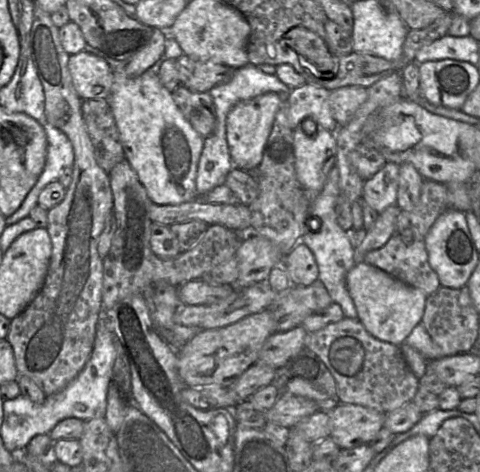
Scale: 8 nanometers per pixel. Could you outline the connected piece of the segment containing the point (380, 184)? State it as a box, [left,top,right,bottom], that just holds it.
[362,161,399,213]

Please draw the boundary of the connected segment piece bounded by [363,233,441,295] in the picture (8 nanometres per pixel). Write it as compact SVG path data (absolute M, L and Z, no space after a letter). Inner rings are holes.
M394 233L384 246L369 251L363 262L422 290L426 295L431 295L441 286L436 272L429 265L424 240L406 243Z

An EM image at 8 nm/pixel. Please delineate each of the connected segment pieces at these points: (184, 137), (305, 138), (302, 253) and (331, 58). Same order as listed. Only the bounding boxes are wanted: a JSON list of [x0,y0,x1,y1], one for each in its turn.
[[109,68,204,205],[293,123,336,196],[284,242,319,286],[285,26,335,71]]

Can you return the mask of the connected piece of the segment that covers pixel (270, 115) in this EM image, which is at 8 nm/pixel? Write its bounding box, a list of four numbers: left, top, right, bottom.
[226,92,283,171]

